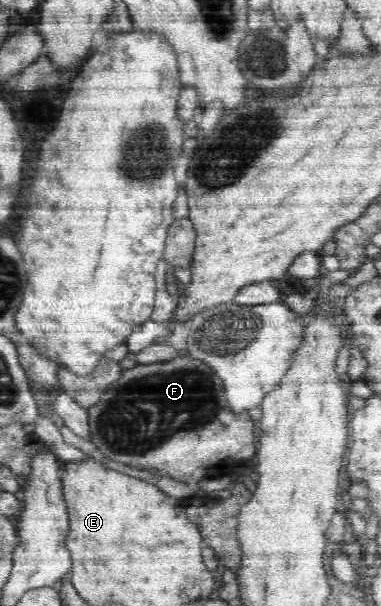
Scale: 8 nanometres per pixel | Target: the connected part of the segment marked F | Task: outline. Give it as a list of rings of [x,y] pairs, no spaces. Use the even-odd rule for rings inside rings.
[[[178,355],[165,362],[154,362],[151,364],[138,364],[137,366],[125,369],[121,376],[110,384],[95,406],[87,408],[88,425],[90,430],[89,440],[98,448],[98,451],[108,459],[122,463],[134,469],[141,469],[147,472],[160,472],[180,483],[199,483],[207,477],[207,469],[218,466],[226,459],[250,460],[256,452],[256,423],[250,418],[248,411],[240,410],[234,412],[230,408],[218,380],[217,373],[204,361],[192,358],[190,355]]]

